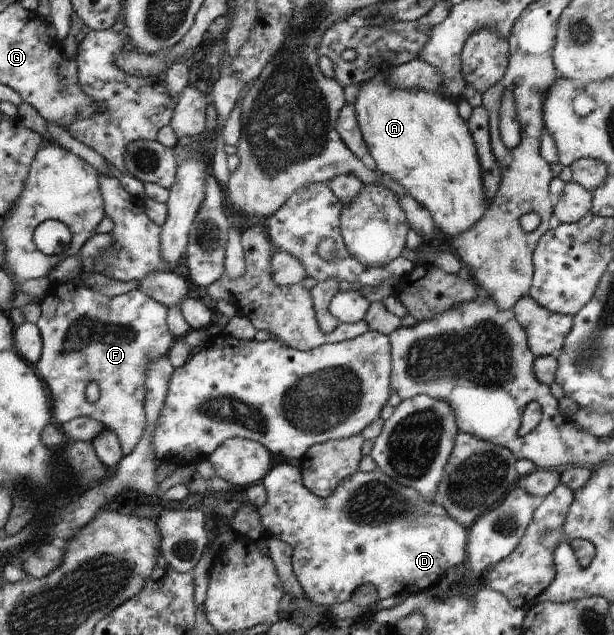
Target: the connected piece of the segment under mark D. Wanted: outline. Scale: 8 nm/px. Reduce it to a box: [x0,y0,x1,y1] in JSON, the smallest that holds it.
[257,463,468,607]

